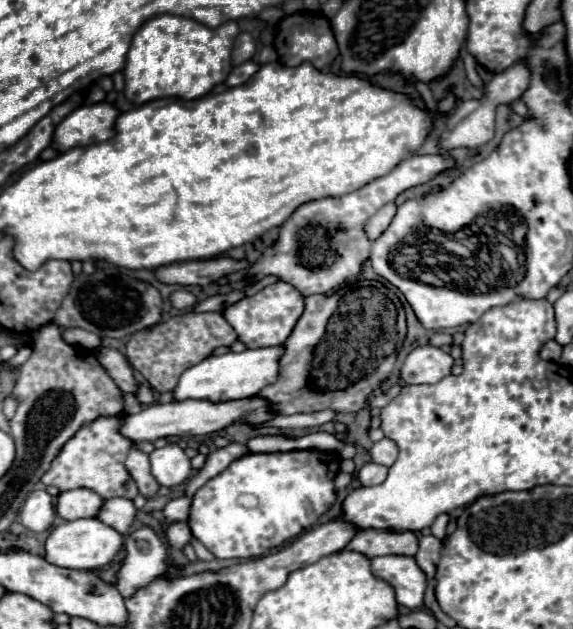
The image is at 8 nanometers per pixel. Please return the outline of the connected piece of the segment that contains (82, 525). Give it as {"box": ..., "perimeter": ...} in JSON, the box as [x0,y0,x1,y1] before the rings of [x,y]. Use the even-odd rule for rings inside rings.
{"box":[45,517,123,571],"perimeter":[[[95,517],[75,519],[75,521],[65,521],[51,531],[51,535],[45,541],[45,559],[47,563],[63,569],[95,571],[99,567],[109,565],[121,547],[123,547],[123,535],[111,529],[109,525],[101,523]]]}

